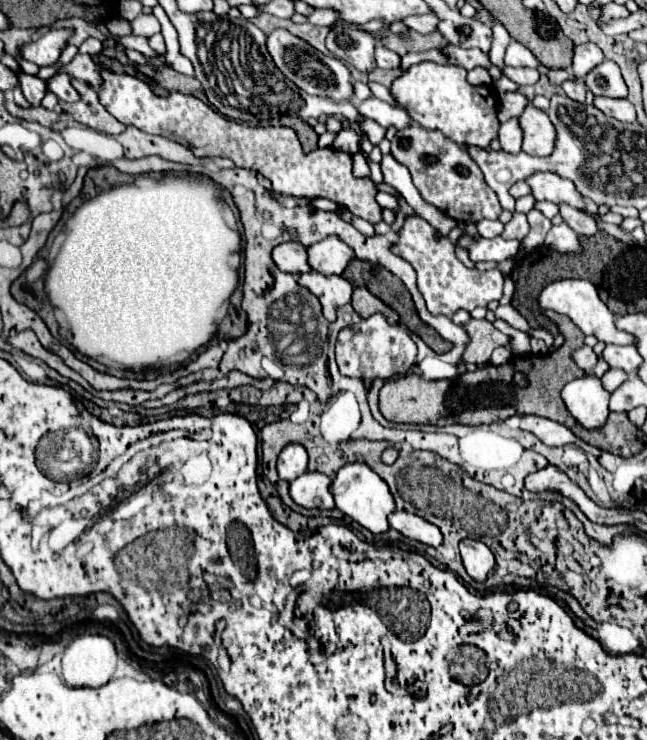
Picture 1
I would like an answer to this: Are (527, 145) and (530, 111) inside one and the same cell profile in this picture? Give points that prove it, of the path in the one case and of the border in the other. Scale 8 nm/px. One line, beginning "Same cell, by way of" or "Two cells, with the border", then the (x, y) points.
Same cell, by way of (530, 128)

